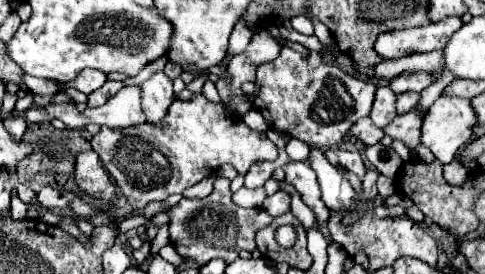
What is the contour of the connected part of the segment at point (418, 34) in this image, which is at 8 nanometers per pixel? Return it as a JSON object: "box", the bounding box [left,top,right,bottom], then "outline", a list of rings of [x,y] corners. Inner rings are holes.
{"box":[374,16,462,60],"outline":[[[452,16],[452,18],[418,26],[418,28],[382,32],[376,38],[374,50],[384,60],[400,60],[412,54],[440,50],[444,48],[444,40],[448,40],[448,36],[452,36],[452,32],[456,32],[460,26],[462,26],[462,20]]]}

